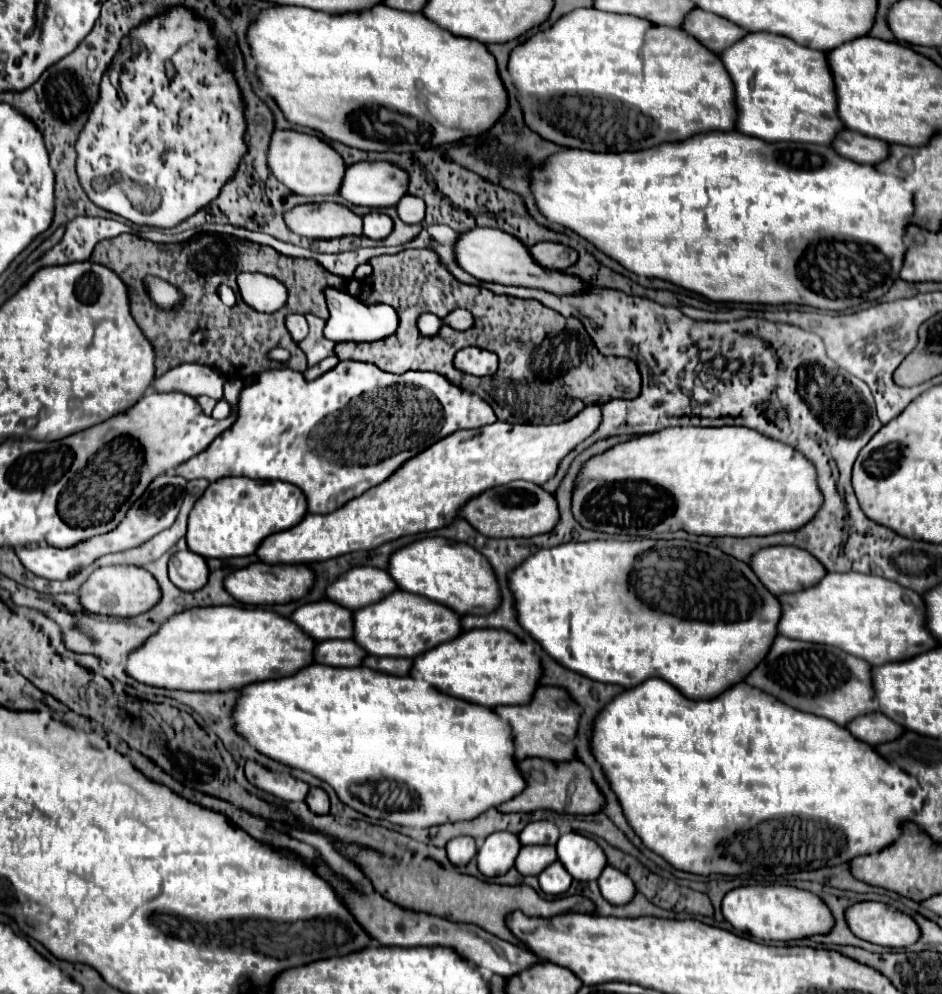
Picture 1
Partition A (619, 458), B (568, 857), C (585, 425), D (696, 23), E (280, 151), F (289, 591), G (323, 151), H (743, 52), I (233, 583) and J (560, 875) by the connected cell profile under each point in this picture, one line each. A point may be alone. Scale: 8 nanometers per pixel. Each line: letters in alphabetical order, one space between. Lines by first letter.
A
B
C
D
E G
F I
H
J

